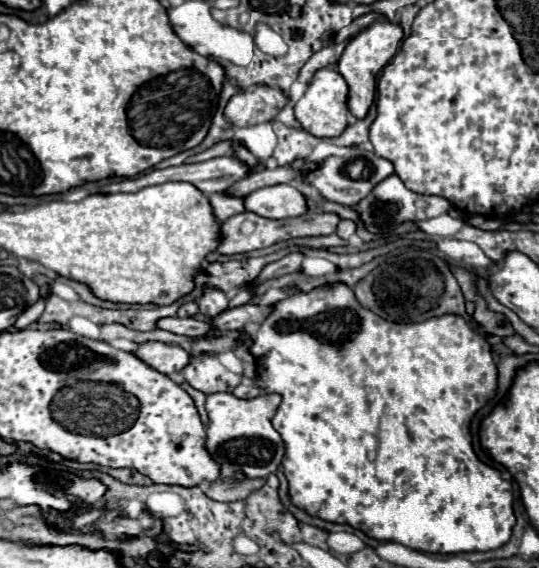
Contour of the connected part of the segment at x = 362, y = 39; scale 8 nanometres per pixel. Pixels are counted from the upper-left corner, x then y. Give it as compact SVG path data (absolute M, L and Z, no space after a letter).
M375 21L347 43L347 47L337 63L337 71L343 75L343 79L349 85L349 101L347 103L349 103L349 111L357 119L365 119L371 105L375 103L375 87L377 87L375 77L399 51L401 41L403 41L403 31L399 25L389 23L389 21Z

